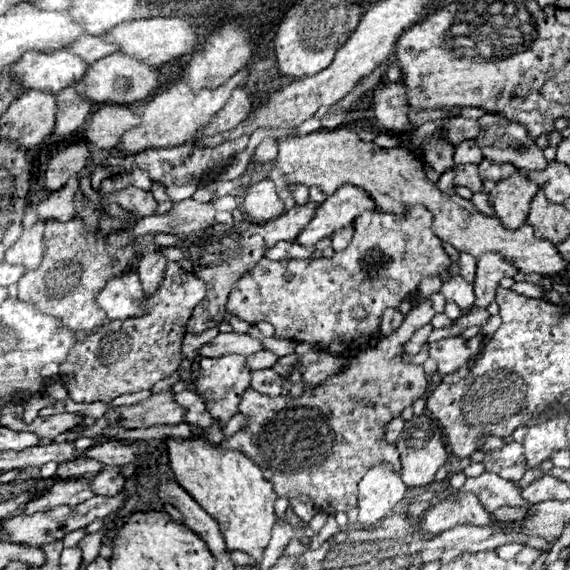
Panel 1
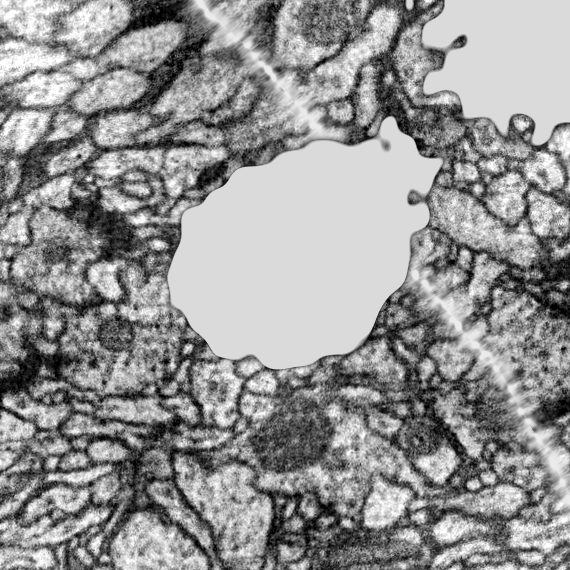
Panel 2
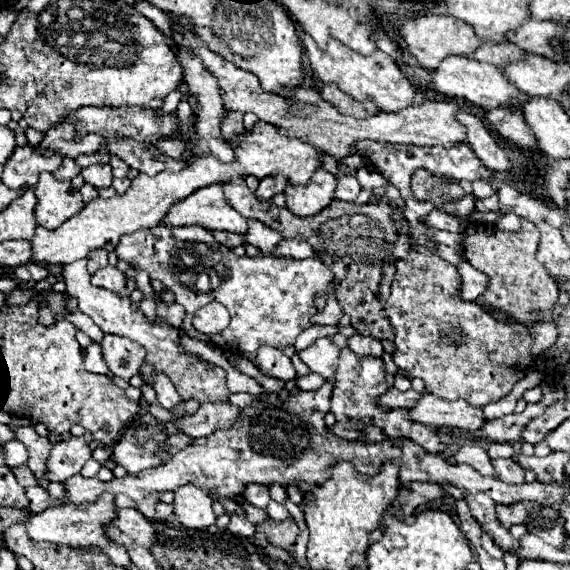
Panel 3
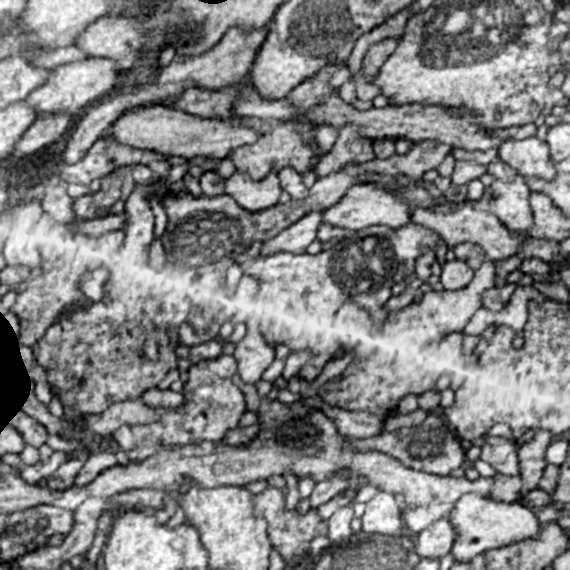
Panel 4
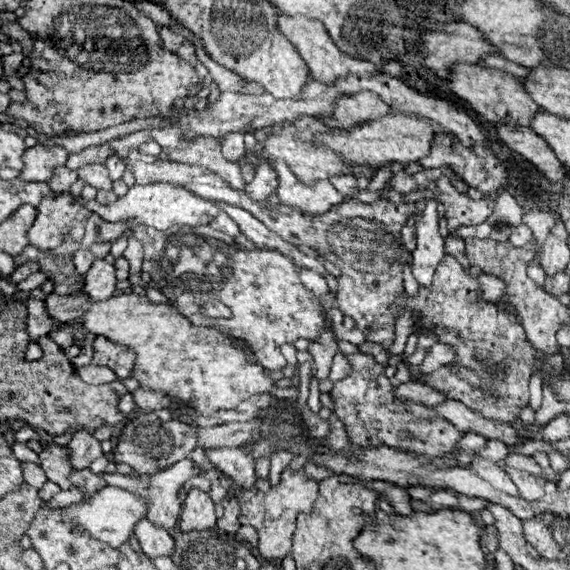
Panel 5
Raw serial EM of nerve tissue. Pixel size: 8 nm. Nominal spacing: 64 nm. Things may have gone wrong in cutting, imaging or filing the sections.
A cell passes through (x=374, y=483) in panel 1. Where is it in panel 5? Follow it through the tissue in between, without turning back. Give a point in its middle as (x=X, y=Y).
(x=197, y=512)

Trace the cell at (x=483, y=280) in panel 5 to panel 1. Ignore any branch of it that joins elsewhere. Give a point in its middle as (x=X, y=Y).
(x=123, y=297)

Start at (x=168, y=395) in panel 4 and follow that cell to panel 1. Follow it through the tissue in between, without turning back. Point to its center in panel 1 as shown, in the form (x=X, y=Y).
(x=200, y=416)

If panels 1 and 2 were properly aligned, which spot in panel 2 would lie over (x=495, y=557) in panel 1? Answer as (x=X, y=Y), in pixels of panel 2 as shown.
(x=520, y=565)

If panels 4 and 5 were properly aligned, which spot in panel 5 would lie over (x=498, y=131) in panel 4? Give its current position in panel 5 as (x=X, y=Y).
(x=69, y=140)

